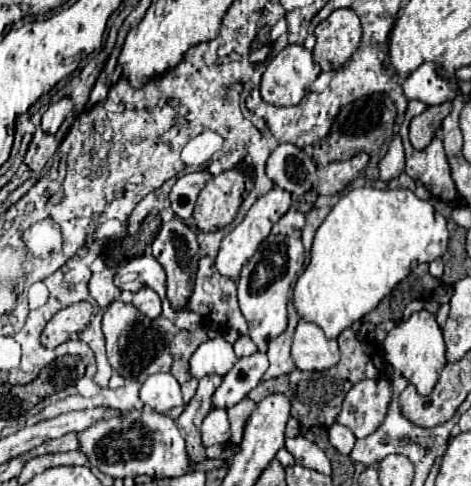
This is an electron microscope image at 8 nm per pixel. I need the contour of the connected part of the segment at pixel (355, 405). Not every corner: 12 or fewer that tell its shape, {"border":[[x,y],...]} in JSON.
{"border":[[363,380],[347,392],[337,422],[365,438],[383,422],[391,382]]}

